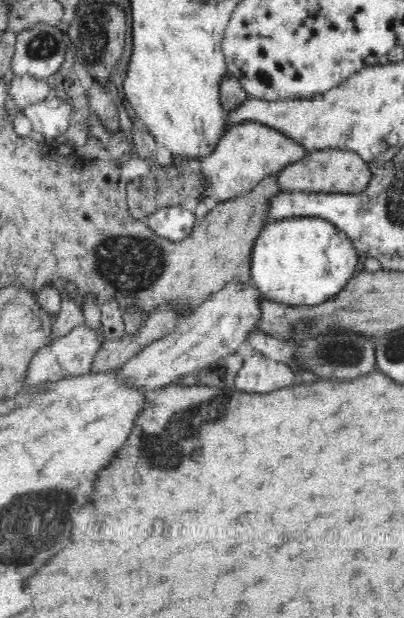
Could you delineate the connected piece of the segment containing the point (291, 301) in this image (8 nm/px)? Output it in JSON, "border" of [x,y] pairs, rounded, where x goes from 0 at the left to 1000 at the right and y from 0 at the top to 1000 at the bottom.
{"border":[[[735,350],[658,361],[624,408],[621,450],[651,482],[715,494],[797,492],[827,482],[881,443],[889,408],[827,361],[797,351]]]}

